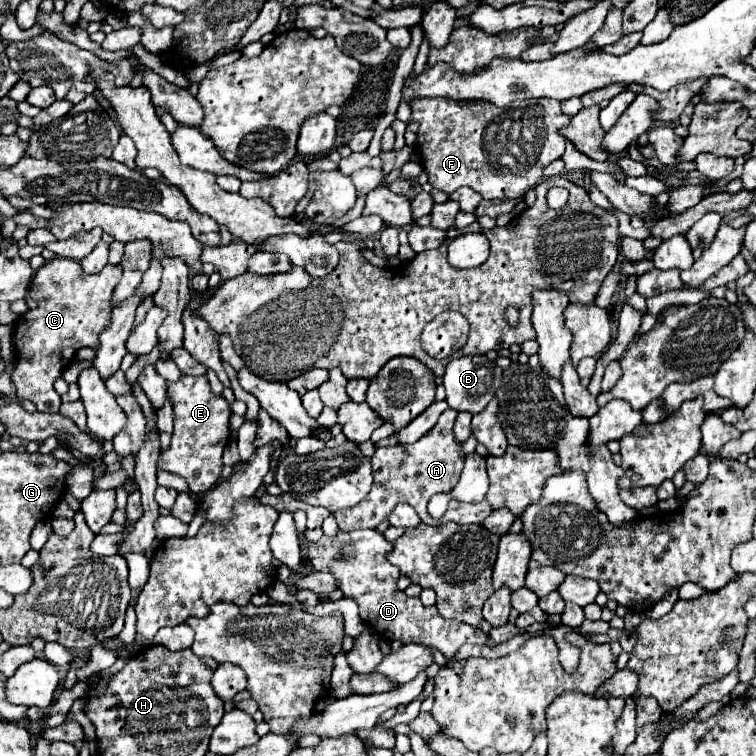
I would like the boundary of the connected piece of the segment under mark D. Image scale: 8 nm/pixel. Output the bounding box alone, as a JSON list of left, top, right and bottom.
[307,530,489,662]

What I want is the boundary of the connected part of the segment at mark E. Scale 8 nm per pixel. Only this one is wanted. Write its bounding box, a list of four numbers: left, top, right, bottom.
[157,376,231,494]

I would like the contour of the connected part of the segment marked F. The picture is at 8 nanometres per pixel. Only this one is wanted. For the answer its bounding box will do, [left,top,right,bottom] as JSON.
[411,98,569,200]

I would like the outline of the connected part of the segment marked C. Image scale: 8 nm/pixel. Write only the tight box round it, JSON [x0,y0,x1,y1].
[11,258,121,412]

